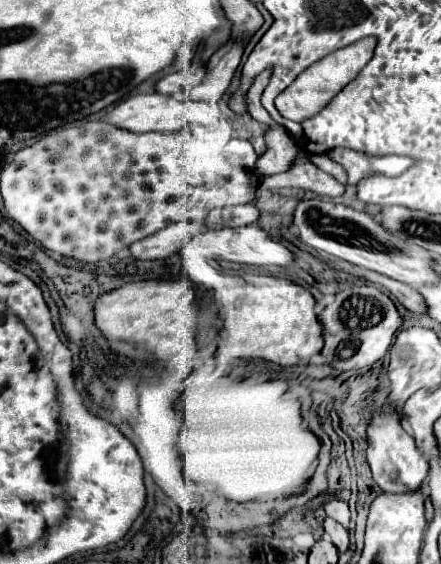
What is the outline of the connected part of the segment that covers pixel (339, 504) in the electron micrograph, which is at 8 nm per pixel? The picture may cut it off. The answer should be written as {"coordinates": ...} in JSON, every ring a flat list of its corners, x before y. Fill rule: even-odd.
{"coordinates":[[330,500,330,502,324,504,324,508,326,508,326,514,330,518,336,518,336,522,340,522,342,526,348,528,348,524,350,524,350,510,348,510,346,502,342,502,342,500]]}

